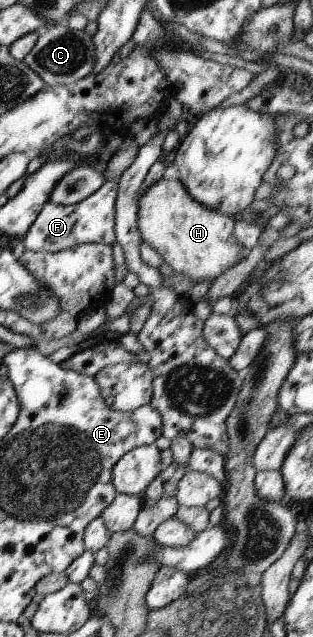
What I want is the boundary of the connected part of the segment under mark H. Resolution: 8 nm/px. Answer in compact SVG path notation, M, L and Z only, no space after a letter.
M158 179L137 197L136 203L136 227L141 241L152 247L175 273L188 275L196 283L212 283L245 256L232 235L235 217L220 215L196 203L177 179Z

